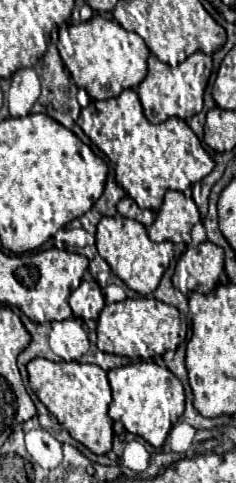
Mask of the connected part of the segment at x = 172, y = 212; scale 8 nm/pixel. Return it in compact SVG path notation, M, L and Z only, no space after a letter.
M166 192L164 204L156 216L156 222L148 228L148 236L152 242L174 242L174 244L190 244L190 230L200 222L198 208L192 198L182 192Z

